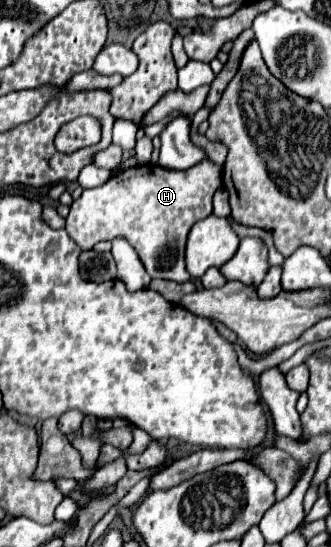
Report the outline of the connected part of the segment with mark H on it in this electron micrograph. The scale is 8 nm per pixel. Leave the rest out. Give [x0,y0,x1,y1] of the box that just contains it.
[66,160,222,282]

